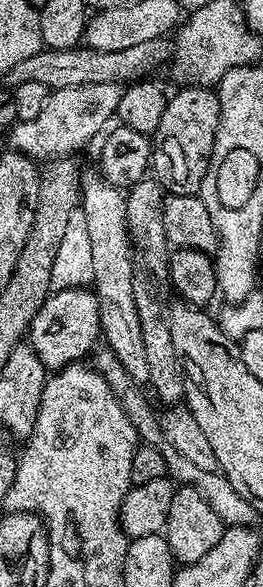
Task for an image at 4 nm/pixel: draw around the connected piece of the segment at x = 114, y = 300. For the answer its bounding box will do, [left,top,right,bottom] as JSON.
[80,169,149,384]

